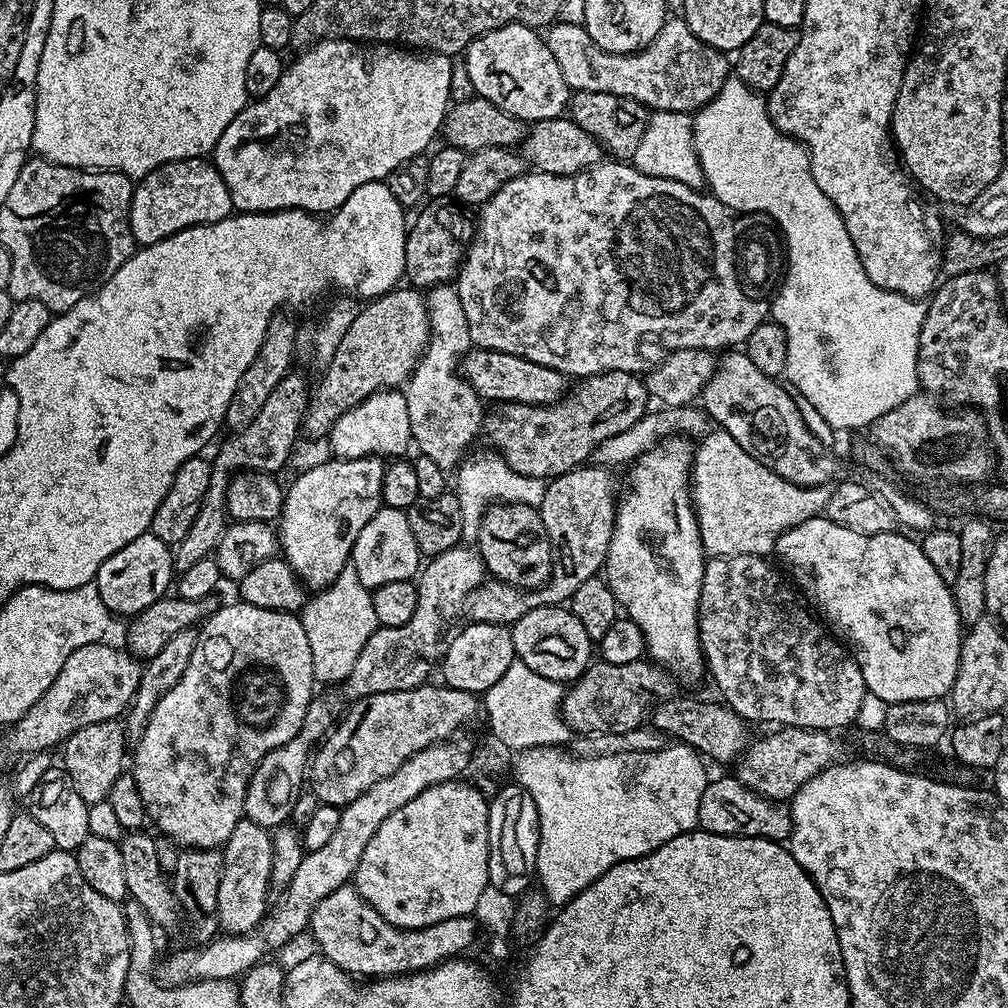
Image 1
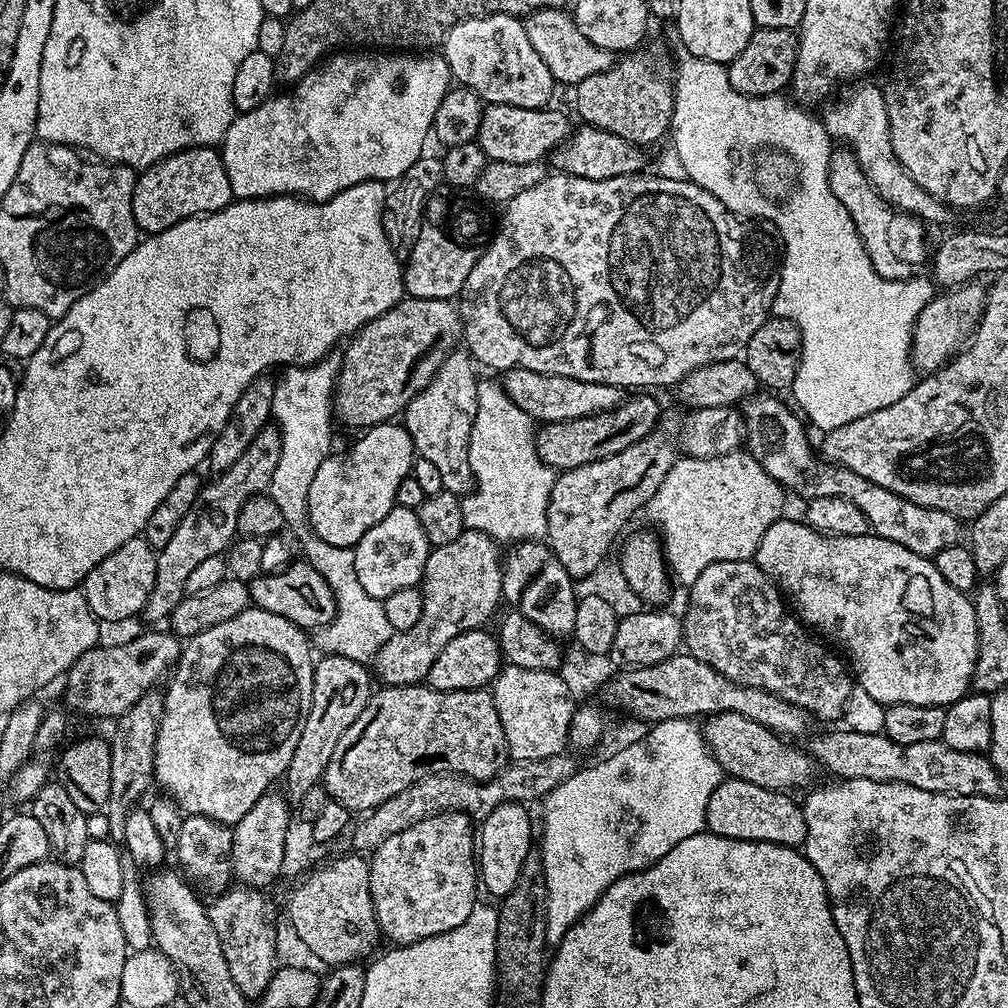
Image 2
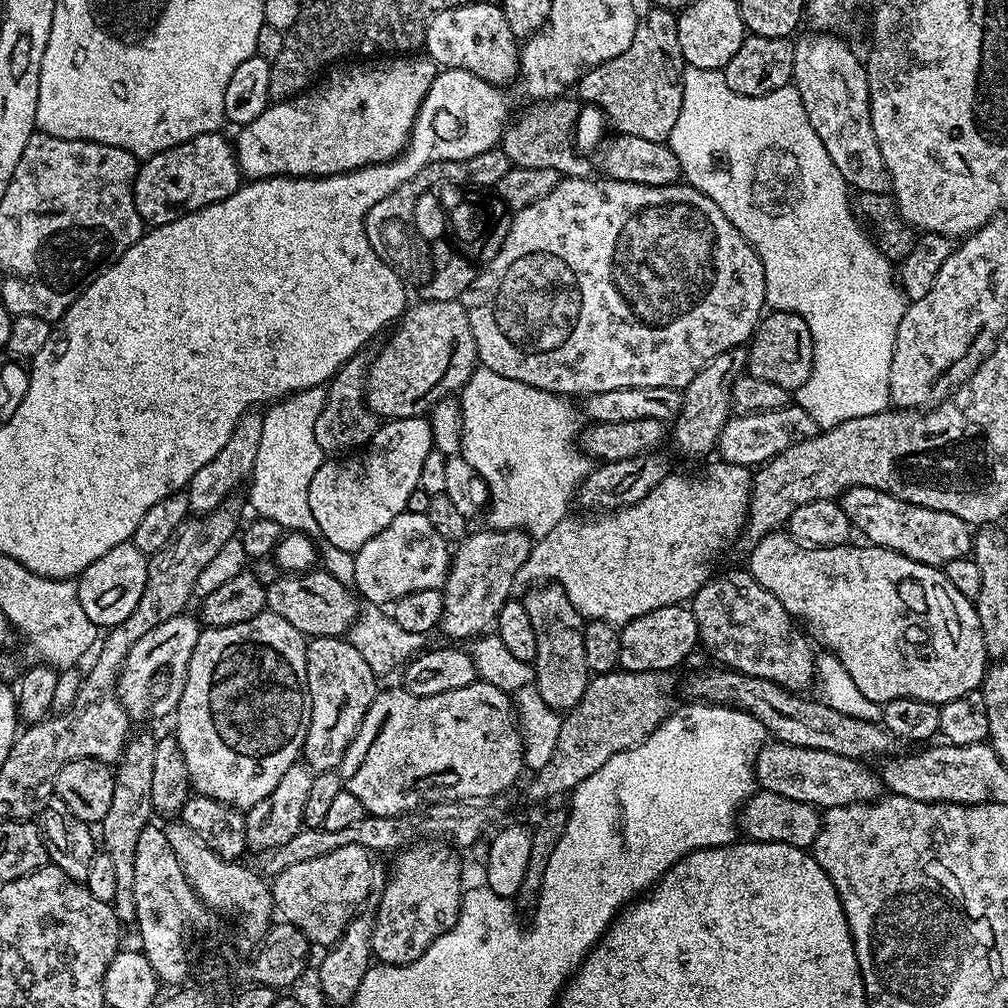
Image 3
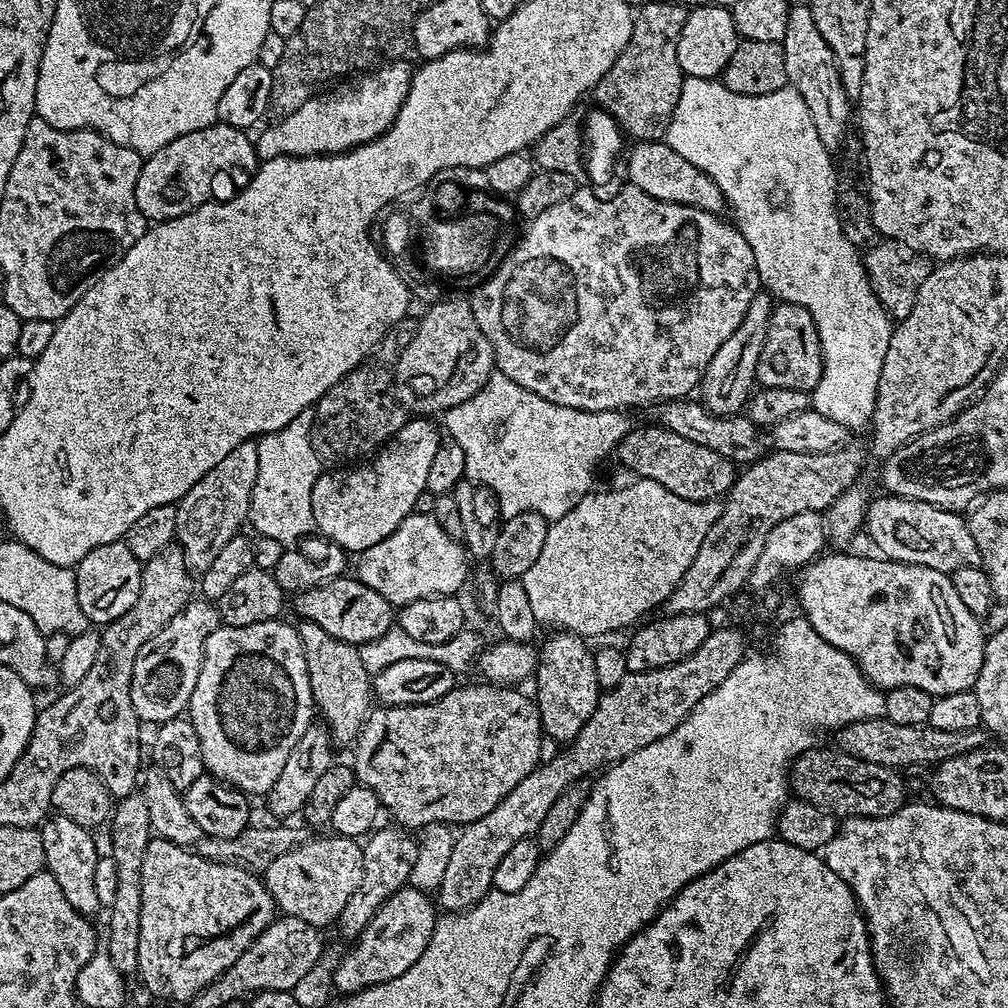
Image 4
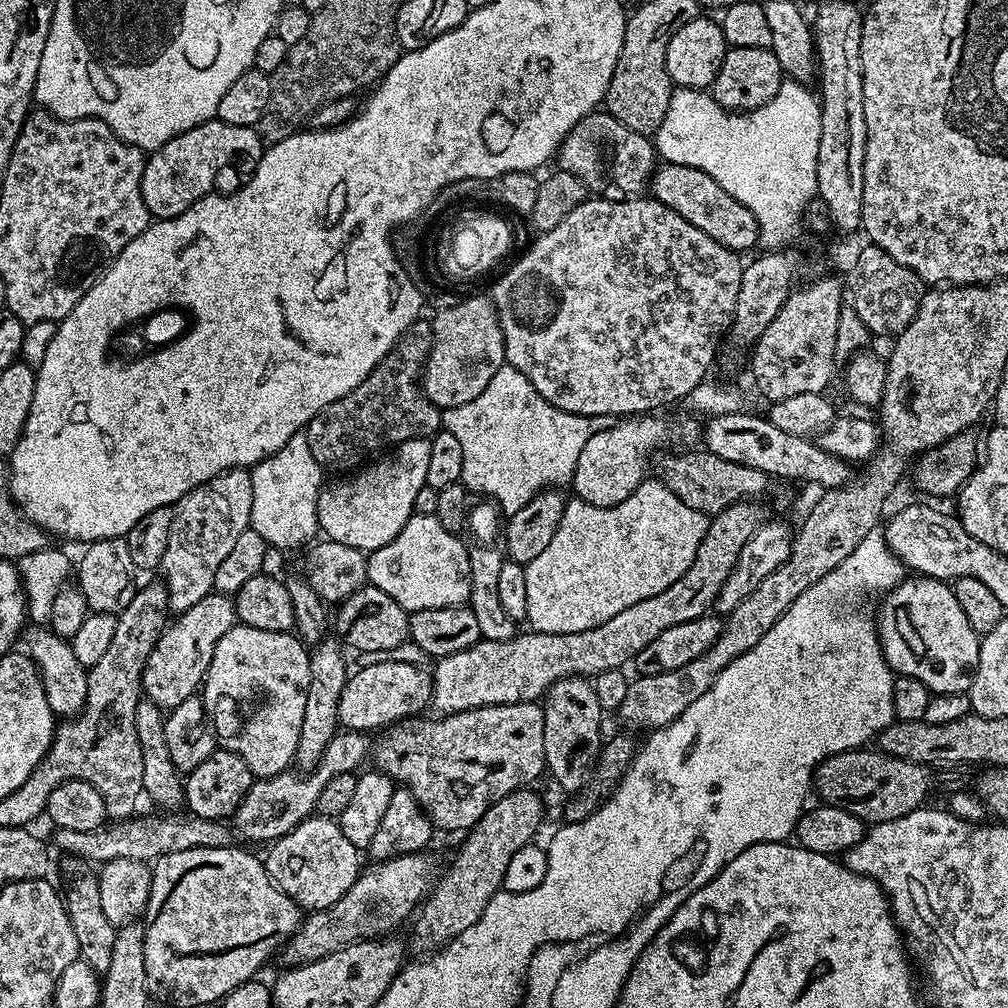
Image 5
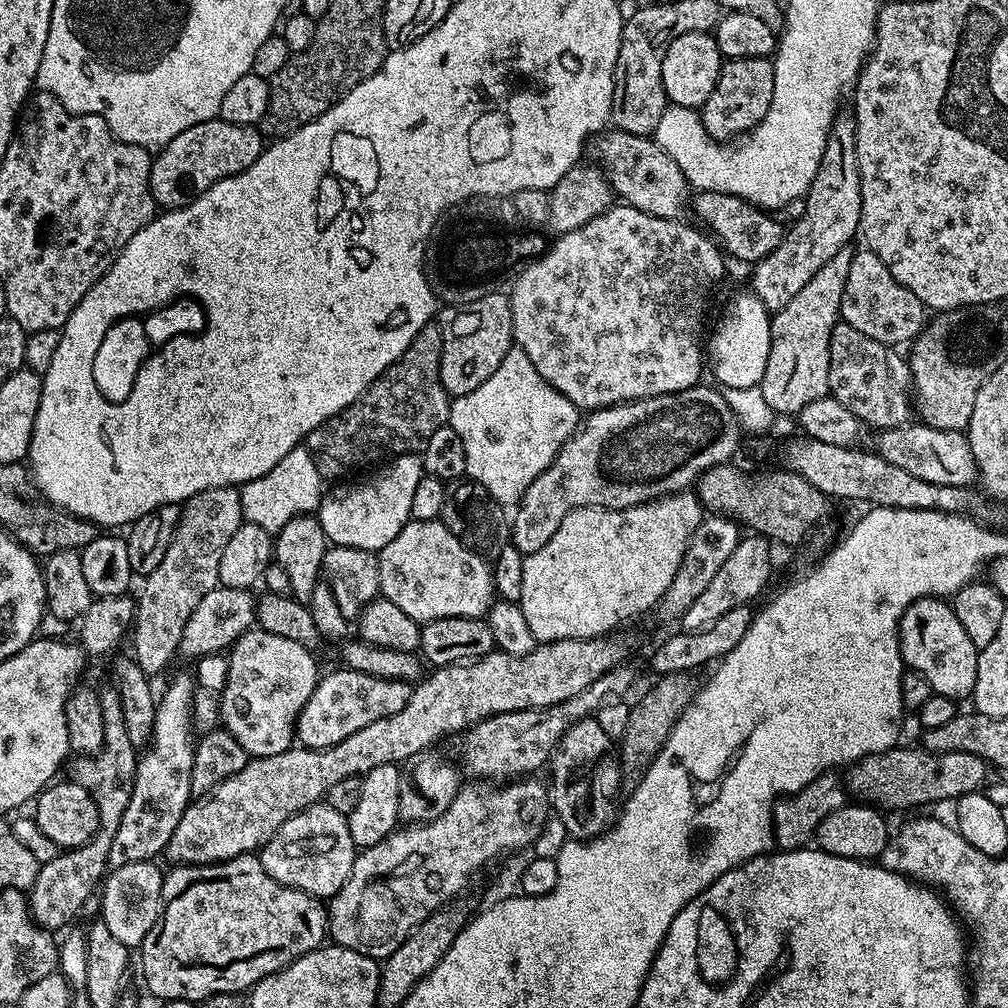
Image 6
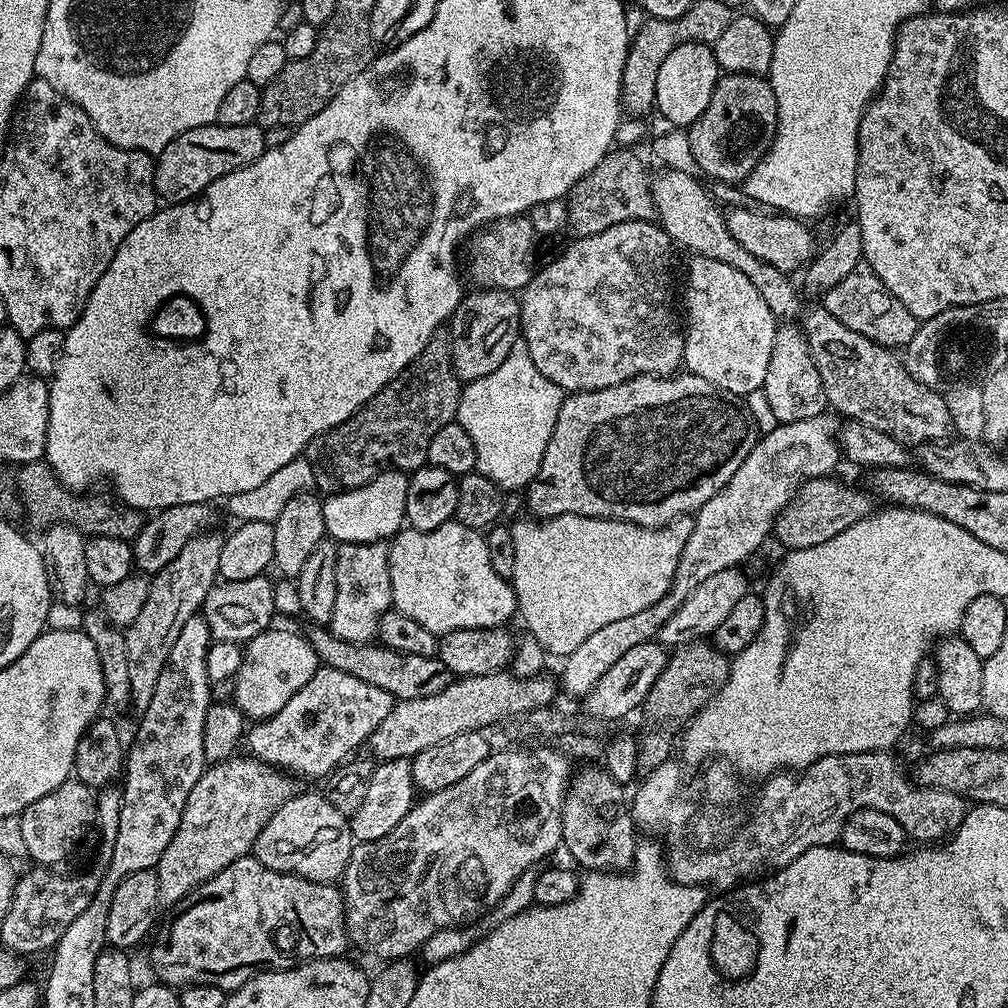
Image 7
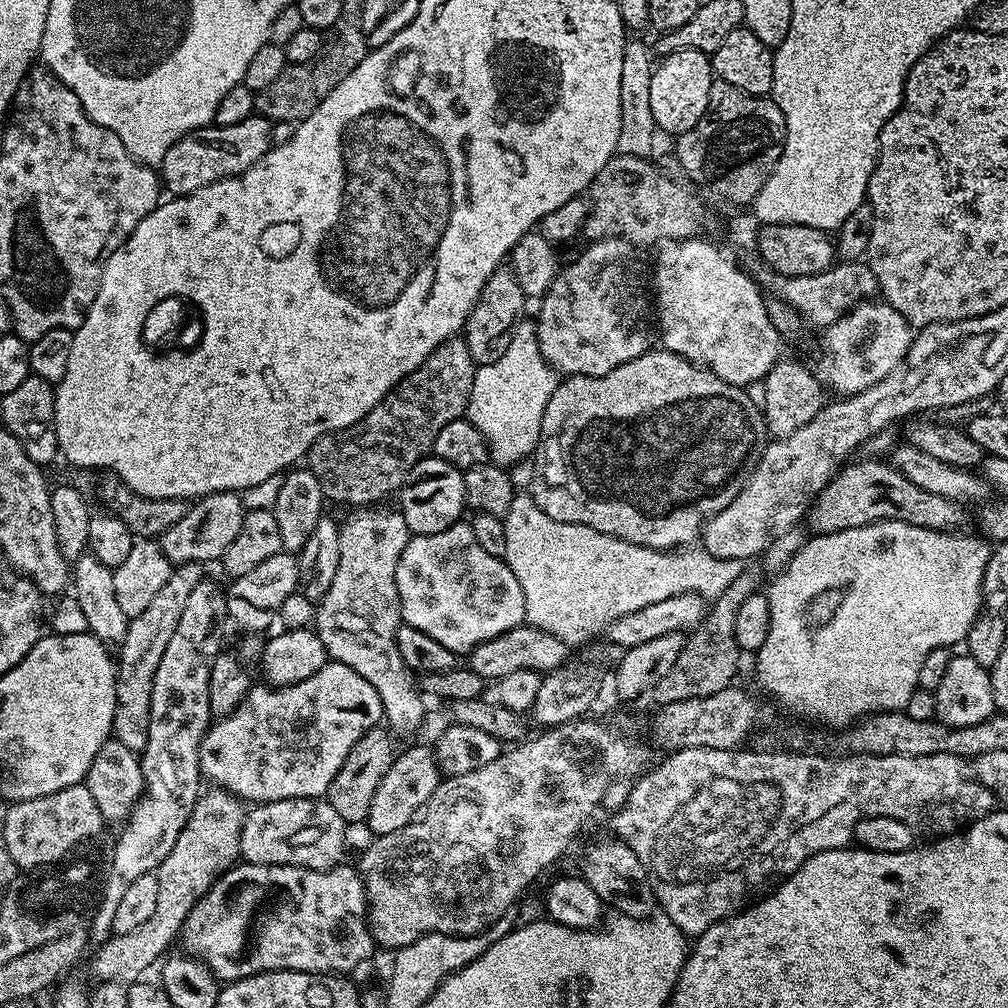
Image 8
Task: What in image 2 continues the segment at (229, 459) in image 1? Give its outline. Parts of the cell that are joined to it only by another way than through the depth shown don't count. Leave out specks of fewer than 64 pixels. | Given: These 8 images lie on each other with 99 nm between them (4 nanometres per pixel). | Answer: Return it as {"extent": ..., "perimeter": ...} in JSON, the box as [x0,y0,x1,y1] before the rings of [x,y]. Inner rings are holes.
{"extent":[142,426,282,621],"perimeter":[[[274,426],[262,431],[246,446],[242,458],[234,462],[226,471],[213,475],[212,481],[201,487],[194,506],[178,522],[178,530],[170,537],[166,546],[158,549],[156,569],[154,570],[154,590],[150,590],[150,598],[146,602],[142,616],[148,620],[167,621],[171,617],[174,606],[178,606],[184,597],[186,581],[190,573],[206,558],[221,555],[233,540],[237,539],[238,514],[248,500],[267,493],[270,478],[278,466],[278,454],[282,450],[280,431]]]}

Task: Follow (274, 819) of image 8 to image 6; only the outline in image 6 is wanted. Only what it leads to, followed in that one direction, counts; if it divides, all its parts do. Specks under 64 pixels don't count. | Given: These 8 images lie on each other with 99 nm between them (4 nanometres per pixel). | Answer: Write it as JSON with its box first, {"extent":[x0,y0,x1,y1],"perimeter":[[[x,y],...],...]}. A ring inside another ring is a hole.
{"extent":[258,802,356,898],"perimeter":[[[321,802],[319,804],[312,804],[306,810],[294,814],[286,822],[282,822],[282,826],[274,834],[274,838],[270,838],[270,842],[266,842],[264,847],[259,849],[258,855],[262,866],[266,870],[266,874],[270,874],[270,878],[274,878],[280,884],[308,892],[317,898],[324,898],[324,884],[332,884],[332,882],[336,880],[336,876],[334,876],[334,878],[330,878],[330,876],[326,878],[326,876],[324,876],[324,874],[328,874],[328,872],[326,872],[326,870],[328,870],[328,868],[326,868],[328,860],[330,860],[330,858],[334,858],[334,860],[356,860],[356,856],[344,856],[344,854],[338,854],[338,858],[336,858],[336,856],[330,856],[330,850],[328,850],[328,854],[322,854],[322,856],[316,854],[316,856],[310,856],[310,858],[308,858],[308,840],[314,840],[314,834],[320,834],[320,836],[322,836],[324,832],[334,832],[334,830],[336,830],[336,834],[340,836],[340,838],[334,838],[334,840],[342,840],[342,842],[338,842],[338,844],[334,844],[334,846],[356,846],[356,843],[350,838],[347,815],[332,809],[328,803]]]}

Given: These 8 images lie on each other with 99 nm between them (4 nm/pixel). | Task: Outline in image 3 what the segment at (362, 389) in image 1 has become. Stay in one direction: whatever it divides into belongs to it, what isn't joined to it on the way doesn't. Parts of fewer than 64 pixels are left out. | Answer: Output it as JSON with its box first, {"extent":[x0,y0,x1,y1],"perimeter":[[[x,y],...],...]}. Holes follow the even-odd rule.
{"extent":[366,300,478,420],"perimeter":[[[424,300],[419,303],[413,308],[411,305],[400,317],[395,327],[391,329],[392,337],[384,345],[379,345],[375,358],[368,365],[366,399],[369,410],[377,418],[401,420],[411,416],[424,416],[439,400],[447,400],[450,394],[459,393],[472,371],[478,367],[474,330],[470,330],[470,318],[466,318],[463,303],[460,300]]]}

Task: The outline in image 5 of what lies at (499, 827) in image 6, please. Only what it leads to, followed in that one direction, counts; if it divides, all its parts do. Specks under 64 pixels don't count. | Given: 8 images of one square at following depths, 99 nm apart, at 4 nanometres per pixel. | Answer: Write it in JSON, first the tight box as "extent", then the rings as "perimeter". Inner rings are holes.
{"extent":[278,852,430,966],"perimeter":[[[406,852],[402,856],[392,856],[388,860],[381,860],[379,862],[373,863],[371,866],[372,869],[361,871],[360,877],[354,882],[354,886],[350,886],[350,890],[346,890],[344,894],[342,894],[342,898],[338,898],[338,902],[334,902],[328,908],[322,908],[311,913],[312,916],[303,921],[300,927],[296,929],[296,932],[293,936],[289,937],[287,943],[284,944],[282,951],[279,953],[278,959],[280,958],[281,962],[284,963],[284,966],[295,966],[297,964],[309,964],[310,962],[314,962],[318,958],[324,958],[326,954],[334,954],[338,950],[342,950],[346,946],[350,946],[351,944],[357,944],[359,940],[379,940],[381,938],[387,937],[389,934],[395,933],[392,932],[396,927],[399,926],[400,923],[403,922],[404,919],[407,918],[408,915],[411,917],[413,913],[417,911],[418,905],[425,899],[426,893],[430,888],[430,880],[428,884],[428,860],[427,855],[417,854],[414,852]]]}

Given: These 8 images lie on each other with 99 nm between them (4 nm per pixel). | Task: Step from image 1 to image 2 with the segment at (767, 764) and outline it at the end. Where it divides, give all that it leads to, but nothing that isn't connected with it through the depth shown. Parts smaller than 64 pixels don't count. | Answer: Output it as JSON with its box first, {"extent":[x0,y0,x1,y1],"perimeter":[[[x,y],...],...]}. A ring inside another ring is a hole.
{"extent":[806,732,1002,796],"perimeter":[[[824,732],[806,745],[806,751],[821,769],[829,772],[829,777],[842,780],[870,778],[874,782],[902,782],[918,786],[918,790],[941,792],[951,796],[990,796],[1001,795],[1002,781],[992,765],[991,759],[983,752],[950,750],[943,740],[934,742],[914,742],[911,746],[902,746],[894,742],[883,732],[858,734]]]}

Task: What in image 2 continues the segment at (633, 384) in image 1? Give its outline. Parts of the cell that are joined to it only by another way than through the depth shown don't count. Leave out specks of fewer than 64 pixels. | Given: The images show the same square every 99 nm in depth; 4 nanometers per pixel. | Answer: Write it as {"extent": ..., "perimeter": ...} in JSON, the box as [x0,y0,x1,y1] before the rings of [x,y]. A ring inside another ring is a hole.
{"extent":[536,394,661,470],"perimeter":[[[632,394],[612,412],[543,425],[536,434],[536,453],[539,454],[540,461],[549,464],[553,470],[567,470],[610,458],[634,446],[634,442],[644,440],[661,423],[660,404],[652,396],[655,395]]]}

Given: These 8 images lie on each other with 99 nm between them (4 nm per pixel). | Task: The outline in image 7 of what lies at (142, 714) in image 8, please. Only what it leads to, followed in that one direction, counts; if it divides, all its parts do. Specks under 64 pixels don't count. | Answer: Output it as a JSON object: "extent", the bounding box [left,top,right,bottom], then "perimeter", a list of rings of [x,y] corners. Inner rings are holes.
{"extent":[126,531,224,713],"perimeter":[[[212,531],[190,538],[190,542],[182,546],[178,558],[151,577],[150,594],[142,605],[142,611],[126,630],[131,707],[136,708],[137,713],[144,713],[146,706],[150,706],[150,698],[154,698],[154,689],[158,686],[158,674],[162,674],[162,666],[166,658],[170,658],[170,650],[178,634],[182,634],[182,626],[186,626],[186,622],[203,609],[206,594],[210,594],[212,587],[218,583],[218,557],[222,554],[224,536]]]}

